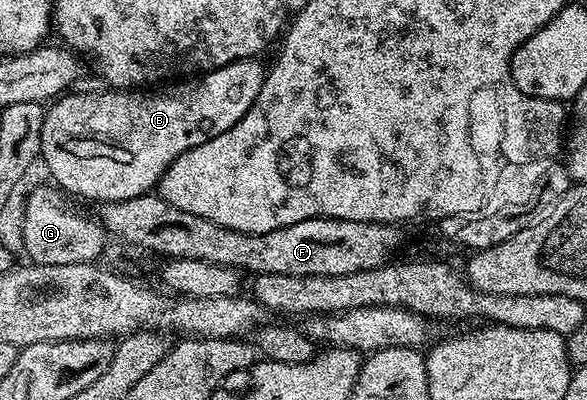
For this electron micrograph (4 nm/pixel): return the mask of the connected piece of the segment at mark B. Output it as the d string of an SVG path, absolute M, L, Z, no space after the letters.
M244 58L241 62L232 62L218 70L202 73L196 80L186 81L189 82L186 86L181 86L178 90L171 91L170 94L145 94L149 92L109 92L113 94L107 94L107 92L69 92L64 96L58 97L45 111L43 132L41 133L41 154L43 155L43 162L45 158L46 164L49 165L49 174L54 178L52 181L66 195L74 196L73 194L78 194L81 198L90 198L91 201L97 202L96 204L131 200L140 194L150 193L160 183L161 177L167 172L169 165L179 156L183 156L183 152L187 152L191 148L195 148L199 144L203 144L207 140L227 132L236 122L243 120L243 116L251 108L251 104L255 104L255 100L261 91L261 86L265 83L267 70L264 65L261 67L259 63L260 61L251 58Z

